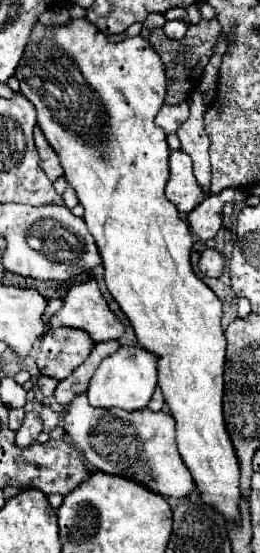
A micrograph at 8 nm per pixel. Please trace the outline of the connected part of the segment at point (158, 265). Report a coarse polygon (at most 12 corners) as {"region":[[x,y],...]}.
{"region":[[38,24],[22,96],[234,522],[222,302],[192,272],[142,36]]}

